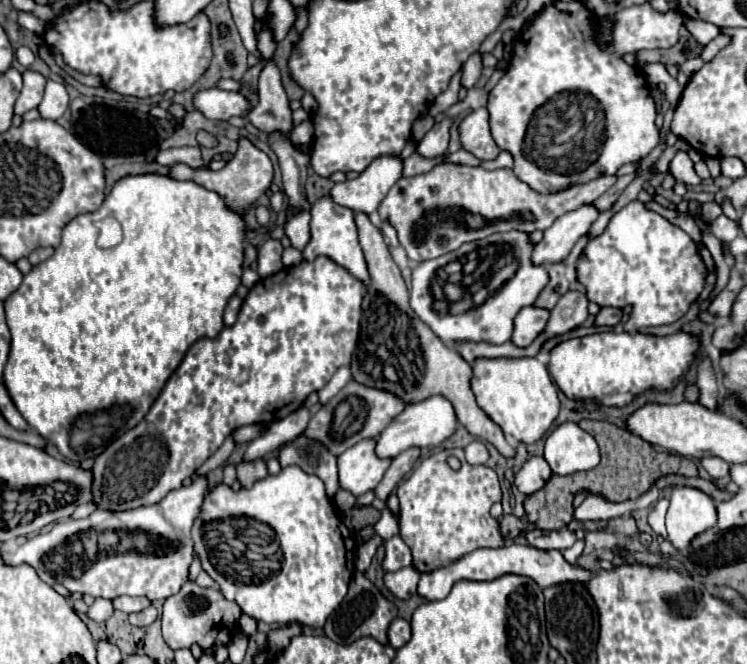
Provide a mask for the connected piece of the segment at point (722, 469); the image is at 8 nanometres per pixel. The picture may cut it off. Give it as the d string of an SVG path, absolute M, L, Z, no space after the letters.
M703 458L701 464L703 464L703 468L705 468L713 478L725 478L725 476L729 476L729 464L723 462L721 458Z

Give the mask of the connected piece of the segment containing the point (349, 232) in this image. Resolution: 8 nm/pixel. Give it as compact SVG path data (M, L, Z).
M325 196L325 198L317 200L311 206L311 242L303 250L303 258L311 262L317 256L327 256L335 264L343 266L357 280L361 280L363 286L369 286L371 276L369 276L369 270L367 270L367 262L363 258L363 250L361 250L359 240L357 240L357 226L355 226L353 218L355 218L353 210L331 202L331 198Z

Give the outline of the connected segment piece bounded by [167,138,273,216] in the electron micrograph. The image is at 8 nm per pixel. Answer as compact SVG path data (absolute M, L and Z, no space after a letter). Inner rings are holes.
M241 138L239 140L237 154L221 170L217 170L217 172L213 172L213 170L193 170L187 164L177 162L177 164L173 164L169 168L167 176L169 178L175 178L175 180L193 180L199 186L217 192L225 200L225 206L231 212L237 212L237 214L245 216L247 210L253 206L253 202L257 202L259 196L271 186L271 180L273 180L273 164L271 164L271 160L269 160L269 156L265 152L261 152L259 148L255 148L251 144L251 140Z

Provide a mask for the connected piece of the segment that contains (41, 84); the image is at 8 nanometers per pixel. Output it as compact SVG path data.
M33 70L23 72L23 90L15 102L15 114L23 116L25 112L33 110L39 106L43 98L43 88L45 88L45 76Z

